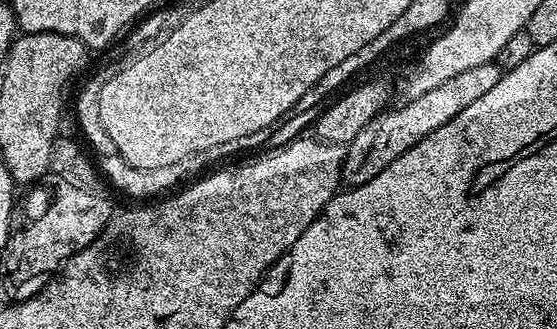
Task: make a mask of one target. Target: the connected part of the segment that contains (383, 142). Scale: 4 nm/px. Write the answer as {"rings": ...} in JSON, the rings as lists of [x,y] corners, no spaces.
{"rings":[[[495,61],[477,64],[474,68],[466,68],[466,72],[458,72],[458,76],[450,76],[450,80],[442,80],[438,88],[430,88],[428,92],[422,92],[422,96],[408,98],[401,106],[377,114],[370,120],[370,124],[366,124],[366,128],[358,132],[358,136],[354,136],[352,142],[347,143],[343,181],[348,186],[357,186],[366,184],[366,180],[374,180],[374,176],[378,176],[378,172],[382,172],[386,164],[394,164],[394,160],[398,160],[402,152],[414,148],[414,144],[430,136],[434,128],[442,128],[442,124],[454,120],[454,116],[474,104],[474,100],[479,100],[484,93],[490,92],[490,88],[498,84],[501,73]]]}

